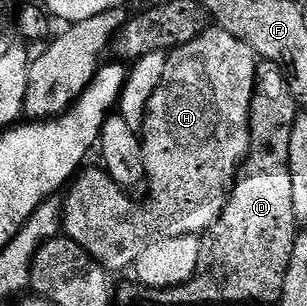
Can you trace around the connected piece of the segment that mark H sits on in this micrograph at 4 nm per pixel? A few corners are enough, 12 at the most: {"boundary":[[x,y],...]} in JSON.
{"boundary":[[209,28],[172,50],[139,206],[107,170],[63,233],[109,272],[208,230],[248,155],[256,55]]}

